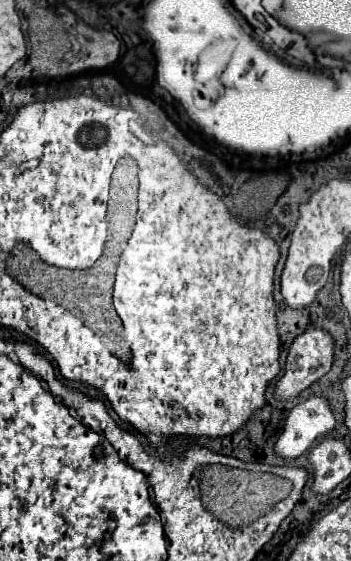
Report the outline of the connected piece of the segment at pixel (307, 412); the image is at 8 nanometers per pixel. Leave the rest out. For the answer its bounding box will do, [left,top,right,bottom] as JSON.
[275,396,335,458]

